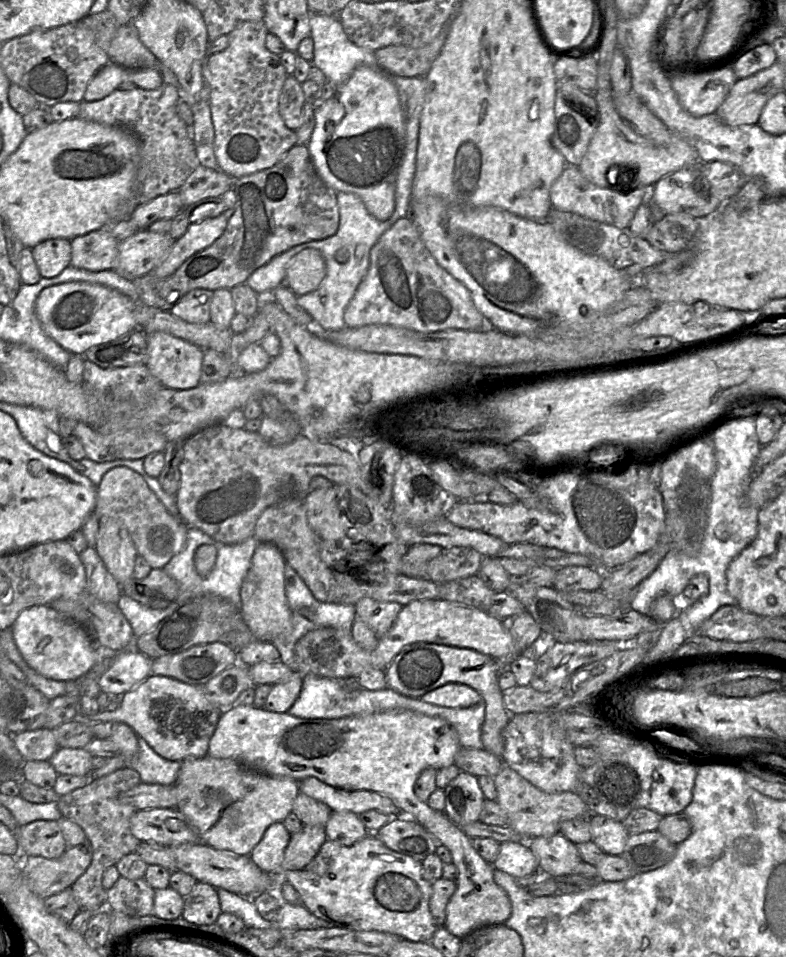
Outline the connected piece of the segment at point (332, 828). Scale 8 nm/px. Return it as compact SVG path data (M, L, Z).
M333 812L326 825L326 837L343 846L351 846L369 834L357 814Z

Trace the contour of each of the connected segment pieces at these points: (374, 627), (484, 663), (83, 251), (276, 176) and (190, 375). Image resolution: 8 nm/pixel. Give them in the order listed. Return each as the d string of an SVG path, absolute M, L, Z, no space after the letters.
M362 598L355 604L355 617L363 621L377 638L385 635L392 627L403 606L397 602L380 602Z
M417 642L405 646L385 672L388 688L412 698L421 698L427 692L447 683L461 683L475 689L485 703L482 746L501 758L504 750L502 731L512 715L504 706L503 692L498 686L498 662L492 657L472 649Z
M103 227L71 240L70 265L89 271L113 269L118 256L119 241L109 227Z
M296 143L272 167L235 179L232 189L235 191L237 202L220 237L207 248L186 259L169 277L157 278L151 274L145 274L132 280L138 301L147 306L170 312L171 308L192 290L215 291L222 288L231 289L244 284L256 269L276 255L308 241L328 238L338 230L337 192L321 179L310 158L307 146L304 144Z
M159 331L148 334L147 342L145 366L165 387L187 390L200 384L203 349Z

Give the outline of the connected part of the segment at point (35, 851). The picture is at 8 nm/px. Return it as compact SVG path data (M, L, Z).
M38 820L16 831L20 857L41 856L47 859L60 857L67 849L58 821Z

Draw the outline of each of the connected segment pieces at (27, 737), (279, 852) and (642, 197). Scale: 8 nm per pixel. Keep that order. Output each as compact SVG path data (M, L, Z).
M54 729L19 732L12 738L24 761L48 761L60 748Z
M275 822L267 828L249 856L264 872L277 874L290 838L291 834L284 824L282 822Z
M566 165L562 174L552 184L549 192L552 208L578 214L584 218L600 223L628 229L636 210L647 203L651 188L619 192L612 188L600 188L589 182L580 172L578 166Z

